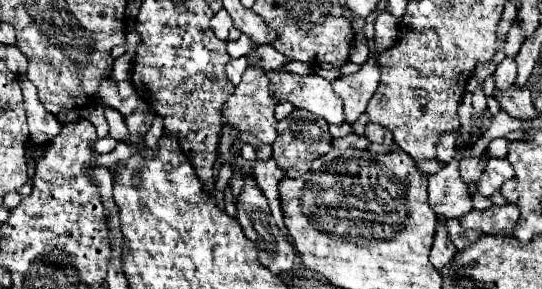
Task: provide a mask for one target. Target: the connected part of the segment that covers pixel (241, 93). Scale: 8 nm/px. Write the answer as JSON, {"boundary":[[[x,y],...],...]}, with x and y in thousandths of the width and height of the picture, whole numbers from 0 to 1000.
{"boundary":[[[446,280],[410,363],[410,426],[435,453],[458,453],[483,495],[509,488],[509,343],[494,308],[472,308],[472,336],[458,336],[458,280]]]}

